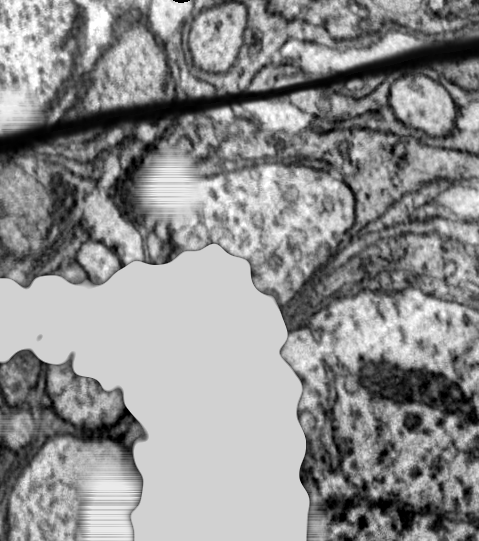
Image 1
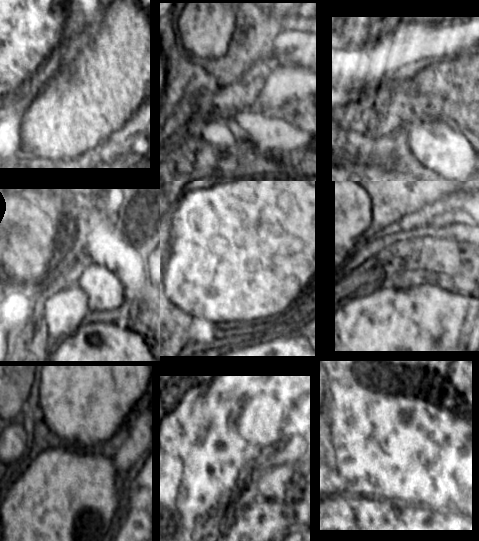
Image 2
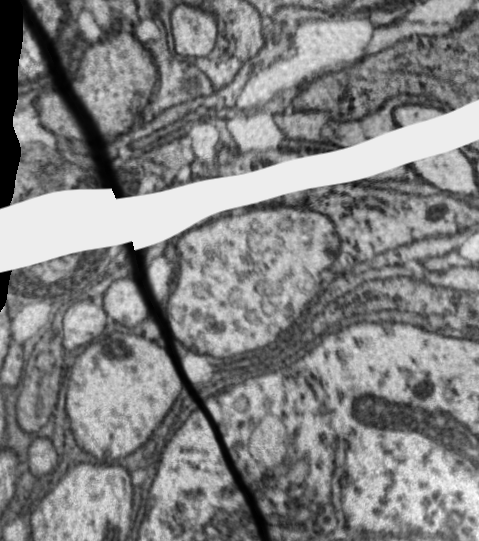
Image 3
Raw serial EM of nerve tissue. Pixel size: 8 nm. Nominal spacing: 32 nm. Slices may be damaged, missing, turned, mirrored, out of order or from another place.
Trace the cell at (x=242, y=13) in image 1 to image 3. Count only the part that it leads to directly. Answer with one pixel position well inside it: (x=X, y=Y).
(x=195, y=30)

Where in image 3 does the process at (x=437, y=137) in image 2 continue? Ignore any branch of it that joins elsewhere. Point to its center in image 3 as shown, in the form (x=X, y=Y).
(x=440, y=163)

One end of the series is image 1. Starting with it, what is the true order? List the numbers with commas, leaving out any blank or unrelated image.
1, 2, 3

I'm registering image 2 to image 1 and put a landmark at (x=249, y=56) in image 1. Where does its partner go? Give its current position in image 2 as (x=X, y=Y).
(x=242, y=43)

